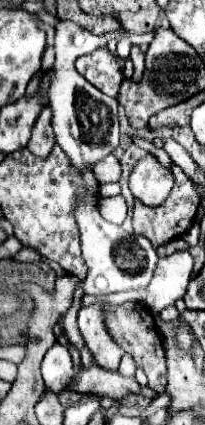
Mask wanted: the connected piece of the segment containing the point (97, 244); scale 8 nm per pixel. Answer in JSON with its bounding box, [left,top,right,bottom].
[76,192,158,296]

